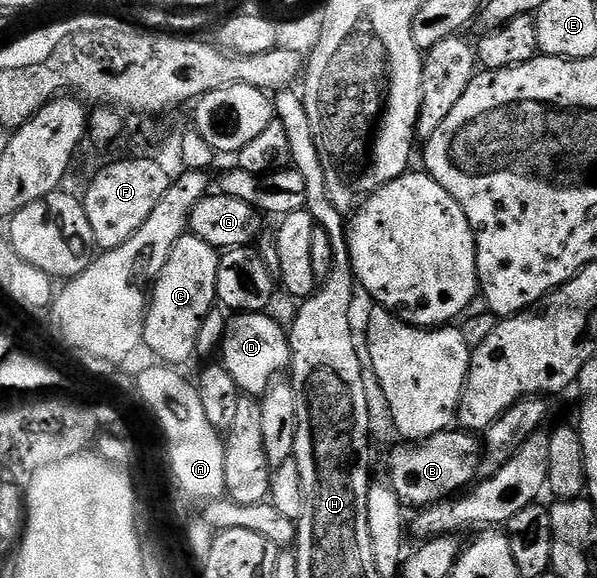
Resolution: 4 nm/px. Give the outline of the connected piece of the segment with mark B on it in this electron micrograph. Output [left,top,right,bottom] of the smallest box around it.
[385,431,480,511]

